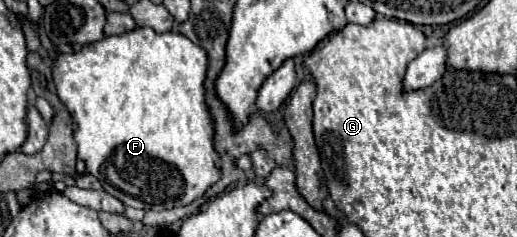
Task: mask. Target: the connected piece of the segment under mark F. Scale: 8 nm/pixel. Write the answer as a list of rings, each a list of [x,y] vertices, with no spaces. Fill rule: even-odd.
[[[151,27],[109,35],[97,43],[83,45],[71,55],[61,53],[53,59],[57,97],[75,123],[77,157],[85,161],[87,173],[97,177],[103,189],[123,205],[137,209],[181,207],[201,197],[219,179],[211,141],[213,127],[203,101],[205,71],[207,53],[201,47],[181,33],[155,33]]]

